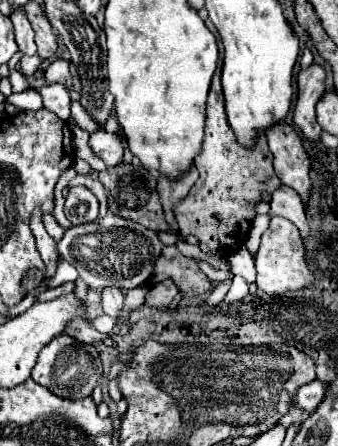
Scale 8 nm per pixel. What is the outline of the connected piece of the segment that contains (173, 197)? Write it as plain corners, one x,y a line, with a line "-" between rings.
193,168
189,174
185,174
185,178
181,178
181,182
165,182
165,178
159,178
159,182
157,182
157,192
159,192
161,204
163,204
165,220
167,220
169,228
175,230
175,232
179,232
179,226
175,222
173,208
177,206
177,202
181,198
187,196
187,192
191,190
191,186
193,186
195,180
197,180
197,170

